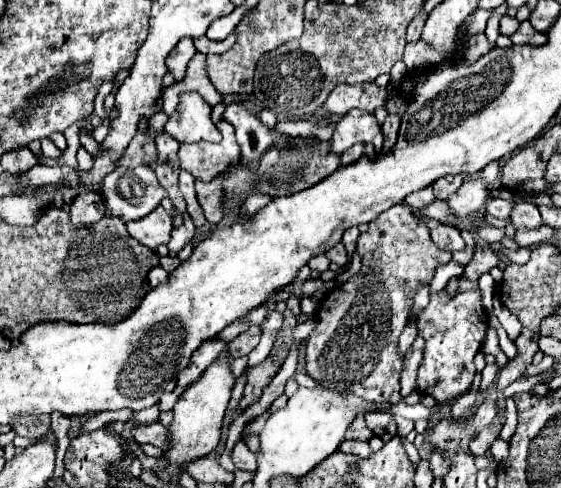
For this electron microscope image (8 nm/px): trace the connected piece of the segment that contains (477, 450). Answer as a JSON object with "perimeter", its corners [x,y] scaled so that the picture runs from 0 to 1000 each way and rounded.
{"perimeter":[[[872,871],[872,875],[865,875],[865,879],[847,895],[847,904],[840,904],[836,920],[840,920],[847,932],[865,932],[865,924],[868,924],[872,912],[875,912],[875,904],[889,891],[893,875],[897,875],[897,871]]]}

